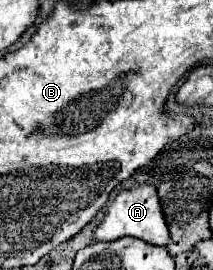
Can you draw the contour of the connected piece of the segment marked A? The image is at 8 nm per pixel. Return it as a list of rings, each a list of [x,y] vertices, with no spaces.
[[[141,185],[135,189],[121,191],[115,201],[107,207],[103,223],[95,229],[95,241],[115,241],[121,237],[137,237],[151,245],[167,245],[169,229],[161,211],[161,203],[157,197],[157,189],[153,185]]]

